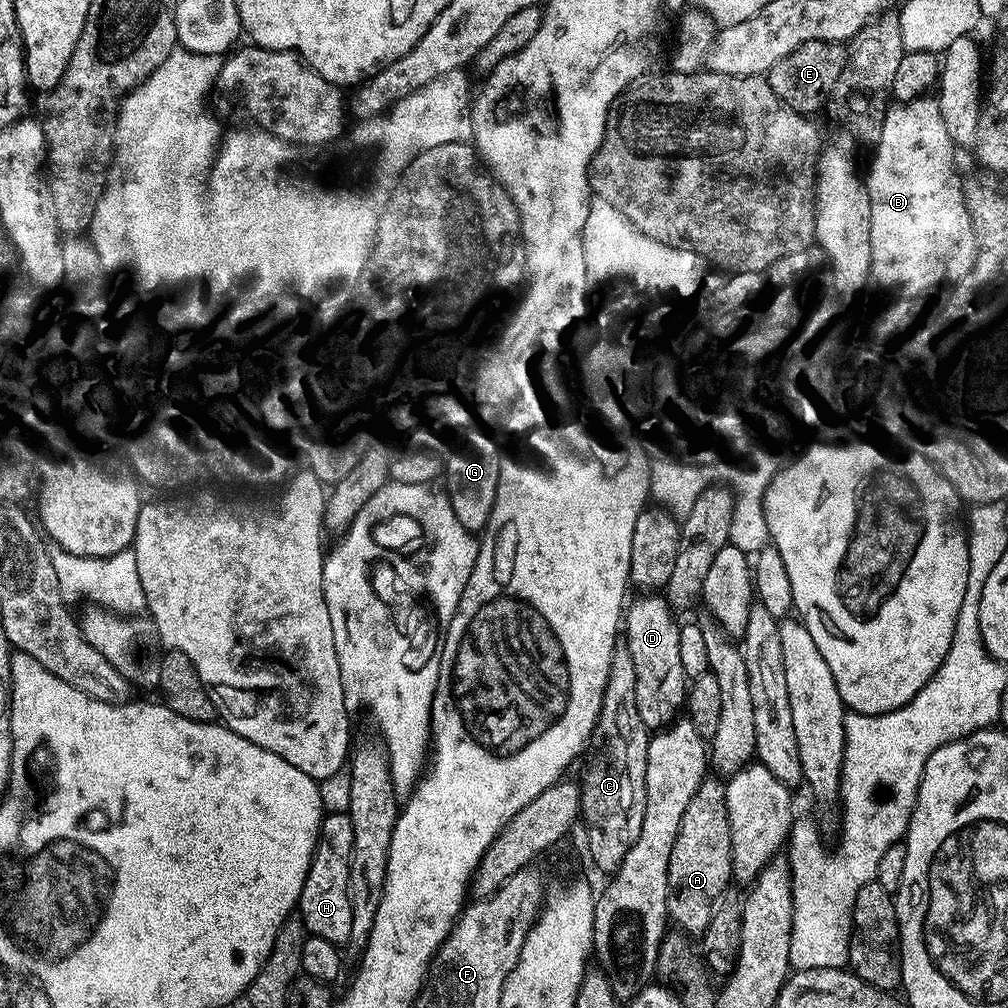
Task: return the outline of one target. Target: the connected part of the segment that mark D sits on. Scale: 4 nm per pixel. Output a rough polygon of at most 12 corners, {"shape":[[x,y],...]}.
{"shape":[[660,594],[622,613],[636,709],[659,730],[686,700],[680,624]]}

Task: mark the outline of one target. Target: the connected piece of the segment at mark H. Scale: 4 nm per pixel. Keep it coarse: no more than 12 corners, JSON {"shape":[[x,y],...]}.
{"shape":[[328,812],[302,886],[305,933],[350,938],[347,812]]}

